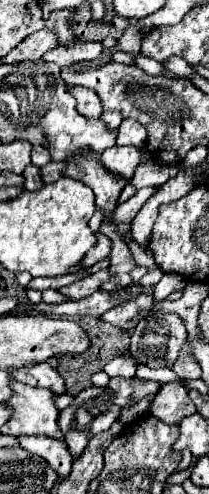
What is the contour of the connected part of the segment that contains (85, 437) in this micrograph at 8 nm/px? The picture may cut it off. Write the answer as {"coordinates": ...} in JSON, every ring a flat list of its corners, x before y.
{"coordinates":[[112,378,108,388,92,386,84,392,80,392,78,396,74,396,72,404,66,410,62,410,60,416,58,416,58,428,64,434,64,442,70,450,70,454,72,454,72,460,76,460,84,452,84,448,88,446,92,436,108,430,114,424,114,420,118,418,122,406,136,404,144,396,154,394,158,388,160,388,160,384,146,382,146,380,140,380,140,378,128,378,128,380,126,378]]}

